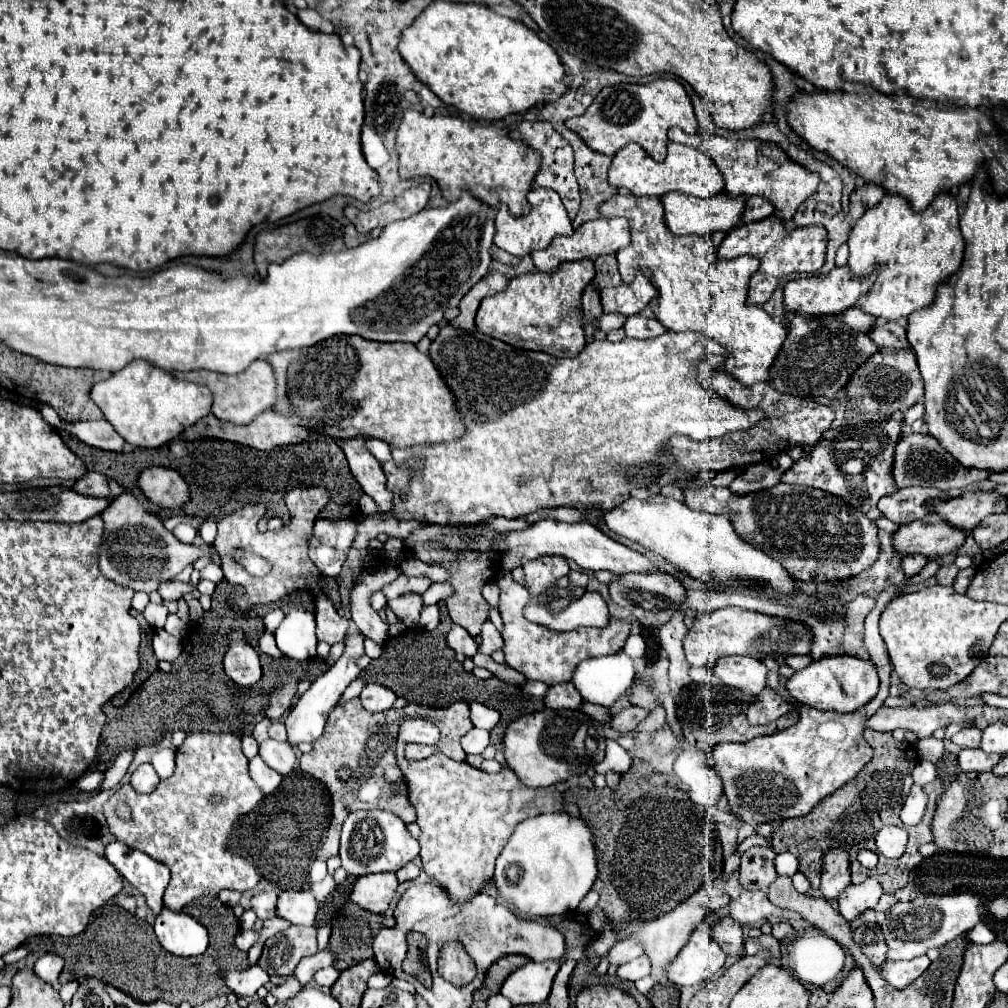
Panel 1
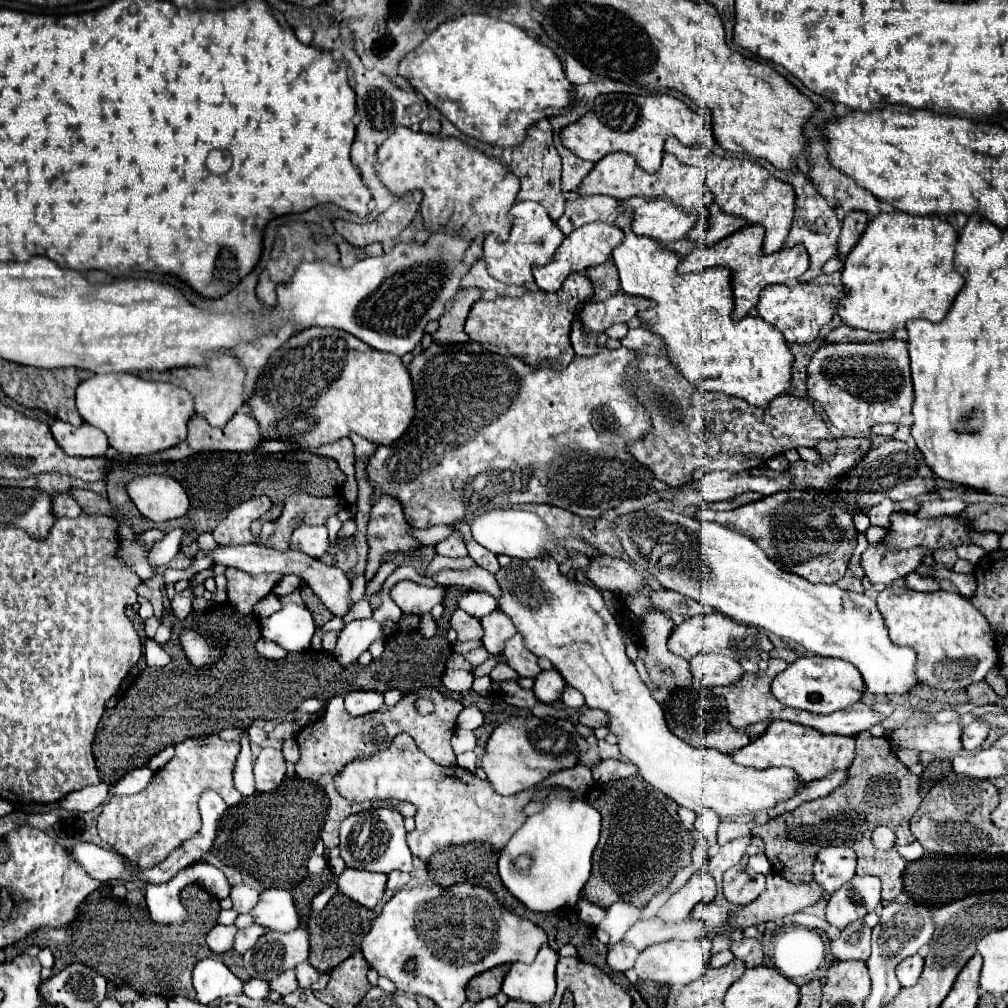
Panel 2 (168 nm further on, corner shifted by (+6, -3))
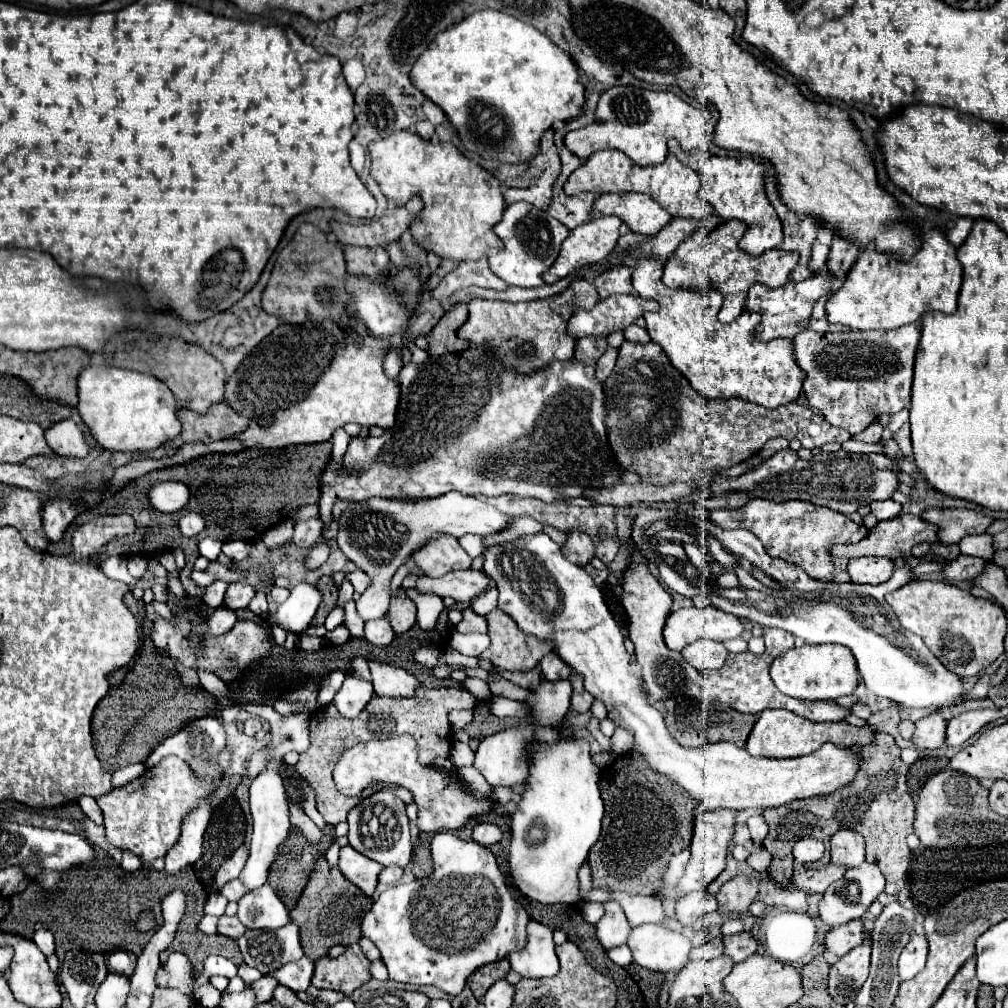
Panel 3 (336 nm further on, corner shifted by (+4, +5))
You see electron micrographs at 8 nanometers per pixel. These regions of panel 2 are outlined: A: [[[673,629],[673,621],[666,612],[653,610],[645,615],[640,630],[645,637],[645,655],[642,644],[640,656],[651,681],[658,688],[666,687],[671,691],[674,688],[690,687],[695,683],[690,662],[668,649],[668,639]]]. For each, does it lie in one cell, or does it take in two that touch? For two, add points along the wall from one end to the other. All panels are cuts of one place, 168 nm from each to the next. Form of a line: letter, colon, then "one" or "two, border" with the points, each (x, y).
A: one

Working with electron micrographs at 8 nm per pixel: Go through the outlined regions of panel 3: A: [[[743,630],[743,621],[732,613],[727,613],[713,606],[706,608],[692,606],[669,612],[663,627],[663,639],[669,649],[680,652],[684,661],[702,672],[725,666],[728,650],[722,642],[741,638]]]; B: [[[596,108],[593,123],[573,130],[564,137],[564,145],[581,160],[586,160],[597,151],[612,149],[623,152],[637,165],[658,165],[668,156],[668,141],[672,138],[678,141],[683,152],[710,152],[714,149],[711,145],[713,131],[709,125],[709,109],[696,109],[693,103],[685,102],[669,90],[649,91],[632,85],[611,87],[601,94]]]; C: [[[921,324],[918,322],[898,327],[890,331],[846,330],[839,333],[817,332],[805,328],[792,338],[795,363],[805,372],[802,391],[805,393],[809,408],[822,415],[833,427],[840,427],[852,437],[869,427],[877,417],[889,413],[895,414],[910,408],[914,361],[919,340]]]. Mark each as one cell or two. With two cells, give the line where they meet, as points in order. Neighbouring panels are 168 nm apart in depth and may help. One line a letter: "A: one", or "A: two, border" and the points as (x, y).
A: two, border (721, 642), (705, 637), (698, 638), (686, 645), (680, 652)
B: one
C: one

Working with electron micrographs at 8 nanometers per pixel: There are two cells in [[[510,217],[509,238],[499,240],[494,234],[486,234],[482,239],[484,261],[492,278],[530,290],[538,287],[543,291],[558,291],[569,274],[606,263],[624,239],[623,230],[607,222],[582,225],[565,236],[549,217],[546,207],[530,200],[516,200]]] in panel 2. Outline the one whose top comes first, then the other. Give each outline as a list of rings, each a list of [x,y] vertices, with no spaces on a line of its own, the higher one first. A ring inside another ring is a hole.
[[[516,200],[510,212],[512,226],[509,238],[499,240],[494,234],[486,234],[482,239],[484,261],[492,278],[507,284],[537,288],[532,270],[535,266],[546,265],[557,251],[565,236],[557,227],[556,221],[549,217],[546,207],[530,200]]]
[[[593,222],[577,227],[563,238],[561,245],[559,245],[557,251],[551,256],[551,260],[546,265],[535,266],[534,270],[532,270],[536,286],[543,291],[558,291],[569,274],[581,273],[588,268],[606,263],[607,259],[612,258],[613,251],[620,246],[623,239],[623,230],[615,226],[615,224]]]

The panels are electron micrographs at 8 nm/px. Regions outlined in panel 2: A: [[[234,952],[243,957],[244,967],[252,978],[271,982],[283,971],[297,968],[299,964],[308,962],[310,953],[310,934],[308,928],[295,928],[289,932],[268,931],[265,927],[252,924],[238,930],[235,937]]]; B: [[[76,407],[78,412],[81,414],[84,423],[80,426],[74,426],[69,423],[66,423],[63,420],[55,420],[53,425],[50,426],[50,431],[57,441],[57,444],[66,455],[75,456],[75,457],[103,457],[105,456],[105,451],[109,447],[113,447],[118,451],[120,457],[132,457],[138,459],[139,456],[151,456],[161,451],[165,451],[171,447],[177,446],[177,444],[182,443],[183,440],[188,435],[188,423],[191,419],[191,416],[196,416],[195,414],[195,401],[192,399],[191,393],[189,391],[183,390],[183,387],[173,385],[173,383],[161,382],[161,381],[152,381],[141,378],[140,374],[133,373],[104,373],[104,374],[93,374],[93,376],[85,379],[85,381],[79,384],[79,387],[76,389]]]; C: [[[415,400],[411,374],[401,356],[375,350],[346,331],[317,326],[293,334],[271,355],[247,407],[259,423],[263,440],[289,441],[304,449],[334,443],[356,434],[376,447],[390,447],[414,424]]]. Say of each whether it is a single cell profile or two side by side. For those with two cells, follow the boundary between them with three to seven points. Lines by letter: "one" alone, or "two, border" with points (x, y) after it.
A: two, border (268, 931), (255, 944), (241, 955)
B: two, border (84, 422), (86, 421), (96, 426), (106, 436), (110, 446)
C: one

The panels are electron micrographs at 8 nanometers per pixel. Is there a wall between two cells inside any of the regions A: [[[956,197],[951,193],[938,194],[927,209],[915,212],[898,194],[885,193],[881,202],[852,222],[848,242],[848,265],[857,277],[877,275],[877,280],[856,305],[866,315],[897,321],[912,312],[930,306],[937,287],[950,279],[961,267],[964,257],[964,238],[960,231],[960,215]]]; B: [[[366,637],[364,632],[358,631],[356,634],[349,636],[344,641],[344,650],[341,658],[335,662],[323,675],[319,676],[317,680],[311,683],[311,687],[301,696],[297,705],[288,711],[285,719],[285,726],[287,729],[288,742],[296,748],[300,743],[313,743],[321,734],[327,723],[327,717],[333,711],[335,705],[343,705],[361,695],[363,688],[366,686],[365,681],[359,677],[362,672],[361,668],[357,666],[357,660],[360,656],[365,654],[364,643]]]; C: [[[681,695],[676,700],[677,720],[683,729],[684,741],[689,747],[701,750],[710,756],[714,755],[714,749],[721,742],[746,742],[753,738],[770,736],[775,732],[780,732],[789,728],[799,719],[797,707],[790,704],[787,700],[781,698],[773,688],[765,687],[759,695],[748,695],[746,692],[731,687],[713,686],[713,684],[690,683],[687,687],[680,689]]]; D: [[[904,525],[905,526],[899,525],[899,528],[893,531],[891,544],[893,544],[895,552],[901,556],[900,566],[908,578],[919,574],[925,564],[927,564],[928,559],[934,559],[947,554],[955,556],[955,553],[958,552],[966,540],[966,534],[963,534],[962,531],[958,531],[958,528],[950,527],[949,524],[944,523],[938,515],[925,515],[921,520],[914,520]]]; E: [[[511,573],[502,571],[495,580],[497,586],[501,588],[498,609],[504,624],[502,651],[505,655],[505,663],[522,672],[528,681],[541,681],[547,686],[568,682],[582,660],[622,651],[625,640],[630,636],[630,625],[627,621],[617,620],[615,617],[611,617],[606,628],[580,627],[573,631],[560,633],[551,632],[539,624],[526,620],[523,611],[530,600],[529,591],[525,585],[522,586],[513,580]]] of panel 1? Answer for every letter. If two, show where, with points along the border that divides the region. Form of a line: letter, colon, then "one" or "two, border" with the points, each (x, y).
A: one
B: two, border (358, 677), (340, 694), (336, 701), (337, 704)
C: two, border (755, 696), (745, 710), (745, 718), (751, 724), (773, 721), (788, 709), (796, 711)
D: two, border (903, 559), (906, 555), (910, 554), (920, 554), (927, 559)
E: one

